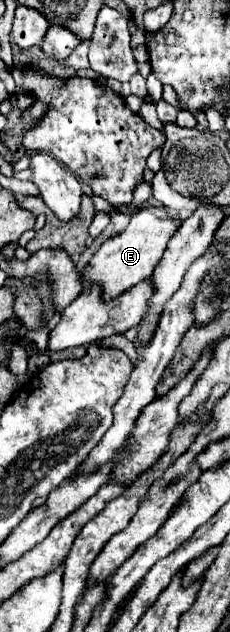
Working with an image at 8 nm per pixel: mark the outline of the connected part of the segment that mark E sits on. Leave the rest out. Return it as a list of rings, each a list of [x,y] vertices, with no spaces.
[[[151,206],[139,208],[133,214],[129,226],[121,234],[105,240],[101,244],[101,248],[95,252],[89,266],[83,270],[83,286],[87,286],[89,282],[95,282],[95,280],[103,282],[105,298],[113,298],[113,294],[121,294],[121,290],[127,290],[129,286],[135,286],[137,282],[145,280],[147,276],[153,274],[157,262],[161,260],[161,256],[165,252],[169,238],[175,234],[177,228],[179,228],[177,218],[173,218],[173,216],[159,218],[157,208],[151,208]]]

